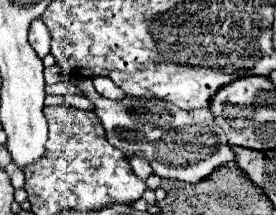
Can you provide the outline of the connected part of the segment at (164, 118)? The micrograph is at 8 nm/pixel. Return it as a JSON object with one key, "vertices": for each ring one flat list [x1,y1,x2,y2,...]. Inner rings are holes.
{"vertices":[[77,78,73,80,73,84,83,92,83,96,87,96,93,106,95,106,95,114,101,120,105,132,107,132,107,140,109,144,113,144,117,150,121,150,127,158,131,156,141,156,145,158,151,168,155,170,157,176,167,178,167,180,179,180,179,182,187,182,187,184,197,184,199,180,207,178,217,166,227,164,233,160,233,152,227,148,229,142,223,134,223,130,213,122,213,112,201,108,201,110,181,110,175,104,163,102,159,98,131,98,125,96,121,100,109,100,101,94,97,94,97,90,93,88,93,80,91,78]]}

